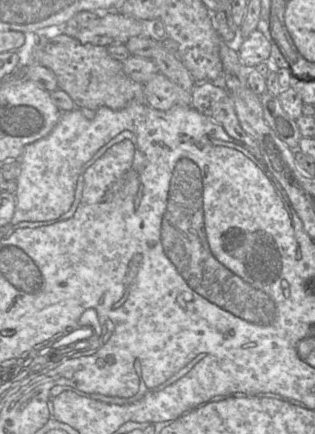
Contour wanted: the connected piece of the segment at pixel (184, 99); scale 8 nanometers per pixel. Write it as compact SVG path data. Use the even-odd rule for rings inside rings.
M160 72L143 85L145 102L154 109L167 111L174 106L192 105L191 91L184 90Z

